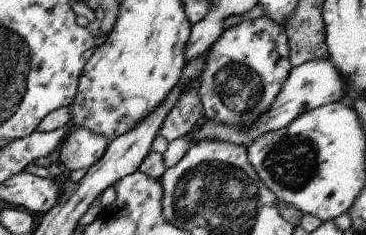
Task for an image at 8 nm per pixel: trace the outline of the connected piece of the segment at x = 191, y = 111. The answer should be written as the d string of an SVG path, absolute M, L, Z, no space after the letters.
M195 89L182 90L182 96L174 104L162 123L159 135L171 143L193 130L203 114L203 104Z

